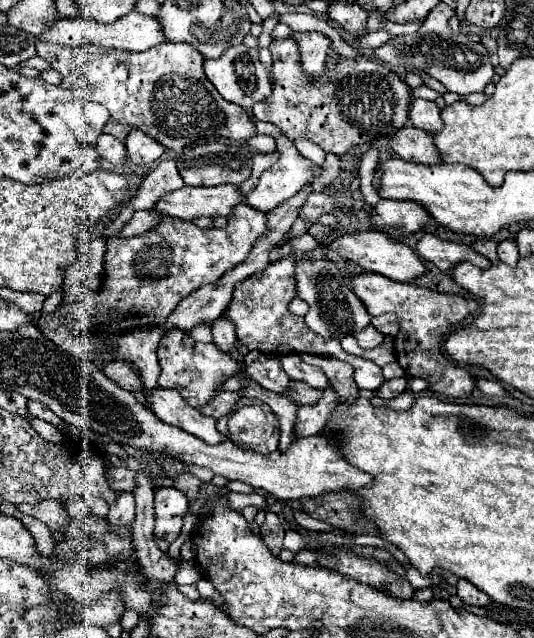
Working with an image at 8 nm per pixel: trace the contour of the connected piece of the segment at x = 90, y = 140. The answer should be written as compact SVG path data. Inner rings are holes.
M84 103L84 113L86 113L84 119L88 119L88 123L92 123L92 125L86 131L86 137L84 137L82 143L94 145L96 137L102 133L104 123L108 121L108 111L102 105L98 105L98 103Z

